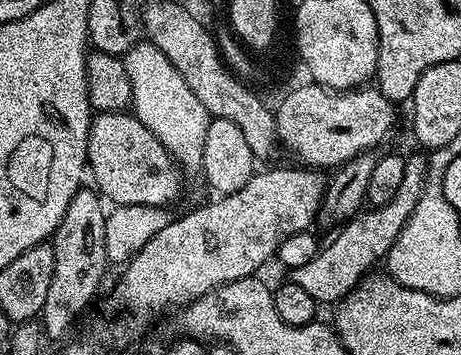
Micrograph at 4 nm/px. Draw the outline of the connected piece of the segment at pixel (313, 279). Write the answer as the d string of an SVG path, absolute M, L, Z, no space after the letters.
M407 156L404 163L404 179L401 181L396 195L392 195L392 199L388 199L388 203L367 208L365 211L359 212L353 219L345 222L335 232L339 233L327 245L325 242L319 248L315 257L308 259L308 263L289 270L289 280L304 287L304 291L308 291L308 295L312 295L312 299L316 299L320 303L341 301L351 290L362 283L367 274L371 272L369 269L382 256L386 257L389 254L392 243L396 243L396 235L400 235L400 231L404 229L404 223L408 223L412 211L416 211L416 203L420 203L427 184L427 158L425 156Z

